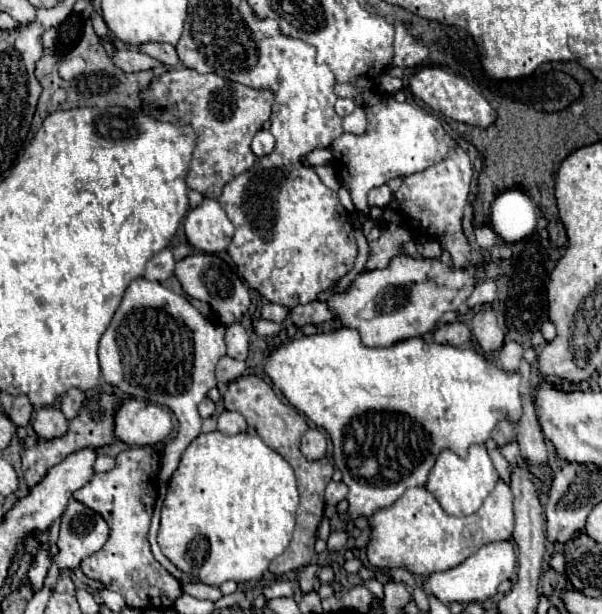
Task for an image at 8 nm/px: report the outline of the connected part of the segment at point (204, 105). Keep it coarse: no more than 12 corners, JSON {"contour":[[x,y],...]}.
{"contour":[[180,67],[142,93],[194,127],[188,187],[218,199],[252,167],[274,95]]}

